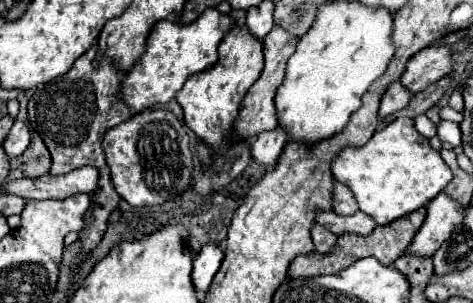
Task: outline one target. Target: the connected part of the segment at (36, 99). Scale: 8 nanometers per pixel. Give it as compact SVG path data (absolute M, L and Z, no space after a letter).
M90 48L84 56L76 60L68 74L38 86L28 100L28 120L30 126L40 134L44 144L52 154L50 174L68 174L80 166L96 166L102 168L106 164L106 156L102 150L104 134L126 120L132 118L132 110L124 104L120 96L118 70L102 58L100 68L92 68L92 60L96 56L96 48Z

